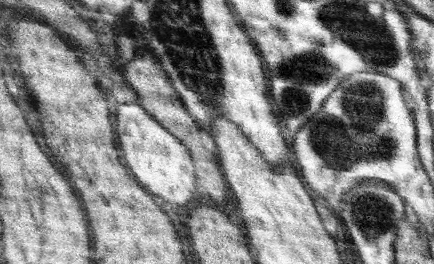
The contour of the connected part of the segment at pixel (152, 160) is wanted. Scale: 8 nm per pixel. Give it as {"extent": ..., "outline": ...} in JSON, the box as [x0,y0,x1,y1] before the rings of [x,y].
{"extent":[114,103,197,206],"outline":[[[137,103],[117,106],[114,116],[119,131],[119,148],[123,150],[127,166],[135,170],[135,178],[139,178],[139,182],[143,182],[147,190],[167,202],[175,202],[181,206],[189,204],[191,198],[197,196],[197,168],[194,166],[190,149]]]}

